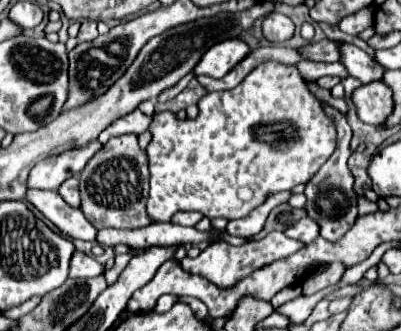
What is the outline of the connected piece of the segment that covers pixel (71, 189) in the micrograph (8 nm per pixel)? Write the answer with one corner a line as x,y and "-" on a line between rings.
72,177
72,179
68,179
68,181
64,181
62,185
60,185
60,189
58,189
58,193
60,193
60,197
68,203
68,205
72,205
74,209
78,209
80,207
80,191
78,191
78,177

